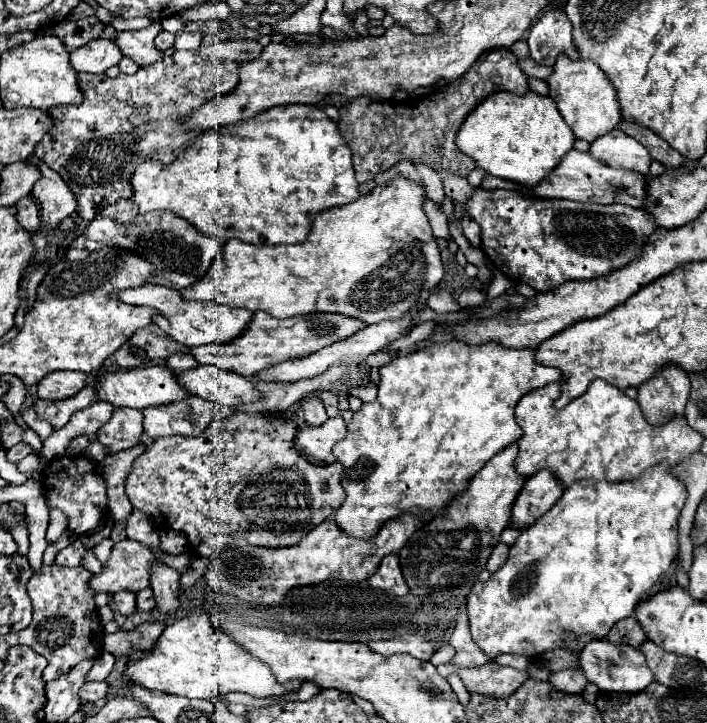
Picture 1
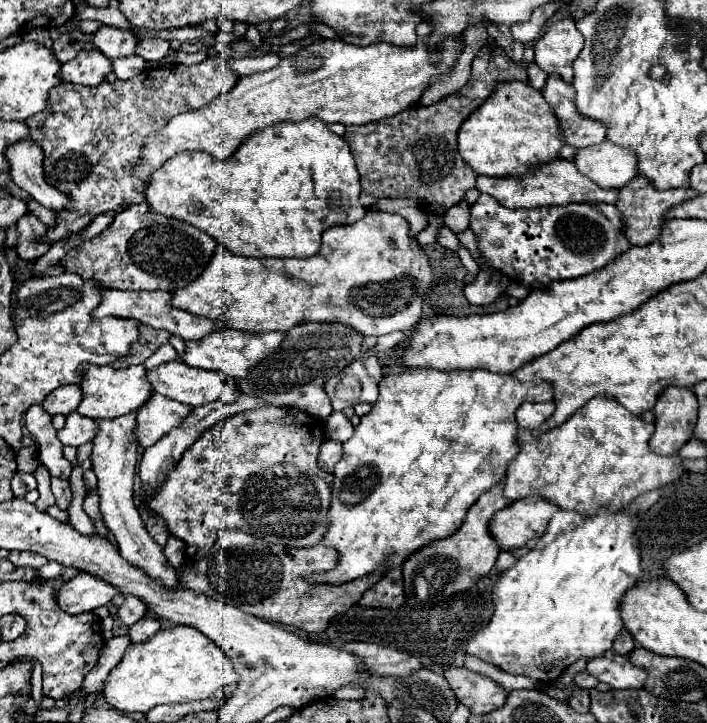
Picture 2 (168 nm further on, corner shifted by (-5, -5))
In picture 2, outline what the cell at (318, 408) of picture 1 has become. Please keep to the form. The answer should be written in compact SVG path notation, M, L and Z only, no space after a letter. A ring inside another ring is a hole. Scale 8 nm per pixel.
M302 323L292 327L280 347L268 359L262 359L248 379L236 379L236 385L246 395L256 395L268 405L296 407L320 421L330 413L330 399L322 389L324 383L348 367L360 357L360 347L364 347L364 337L352 327L342 323Z

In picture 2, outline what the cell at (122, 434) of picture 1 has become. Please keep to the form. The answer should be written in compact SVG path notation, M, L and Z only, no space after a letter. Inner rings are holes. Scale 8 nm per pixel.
M128 413L116 419L96 419L96 423L98 423L98 433L92 439L94 449L92 449L90 459L92 459L92 471L98 477L98 497L100 497L102 519L108 531L114 535L118 543L118 551L126 561L144 569L150 577L160 579L166 587L176 587L178 585L176 569L168 565L162 547L146 531L140 519L140 511L132 497L134 495L132 483L134 483L134 467L136 467L136 447L138 447L132 435L132 429L136 425L136 413Z

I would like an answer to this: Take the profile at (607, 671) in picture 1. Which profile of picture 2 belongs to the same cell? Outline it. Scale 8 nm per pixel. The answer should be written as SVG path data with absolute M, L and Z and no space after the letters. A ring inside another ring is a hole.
M612 649L606 651L604 657L588 661L586 671L614 689L640 689L646 681L644 669L632 665L628 657L618 655Z

